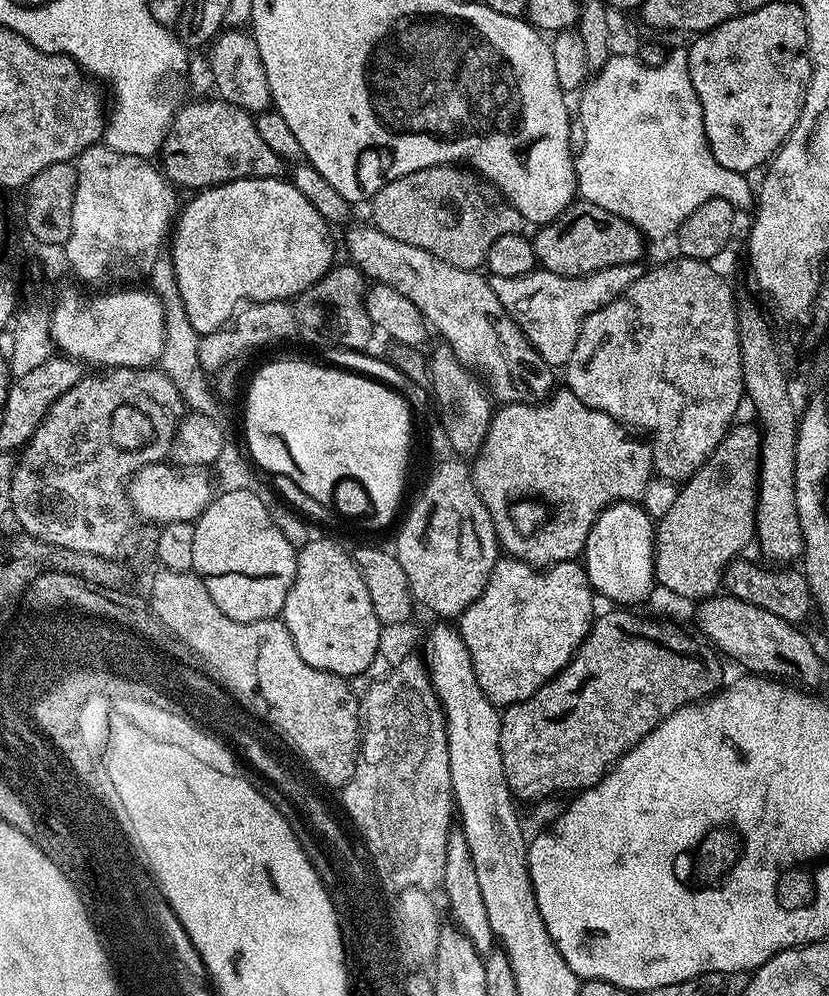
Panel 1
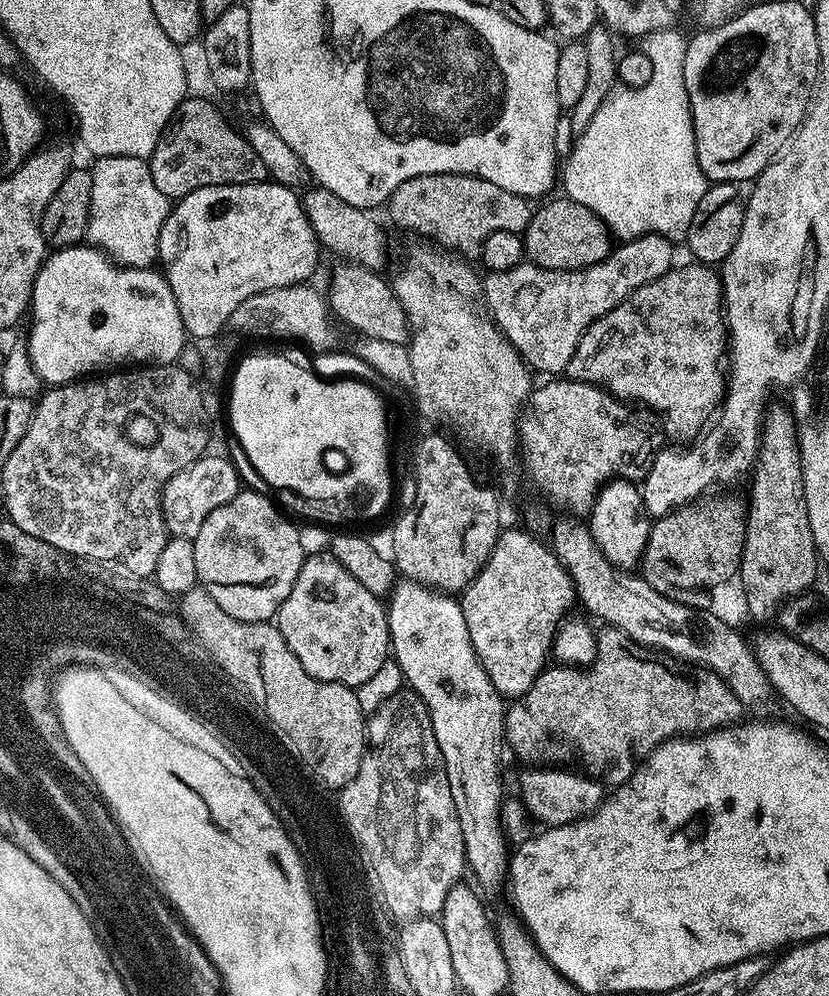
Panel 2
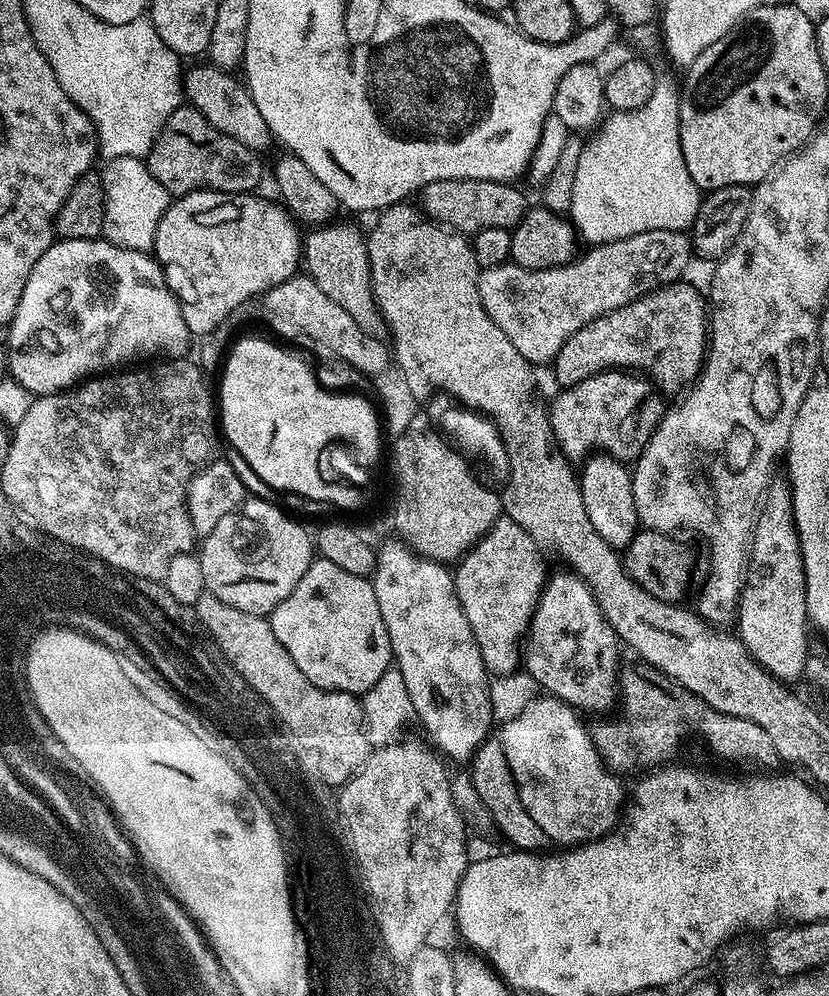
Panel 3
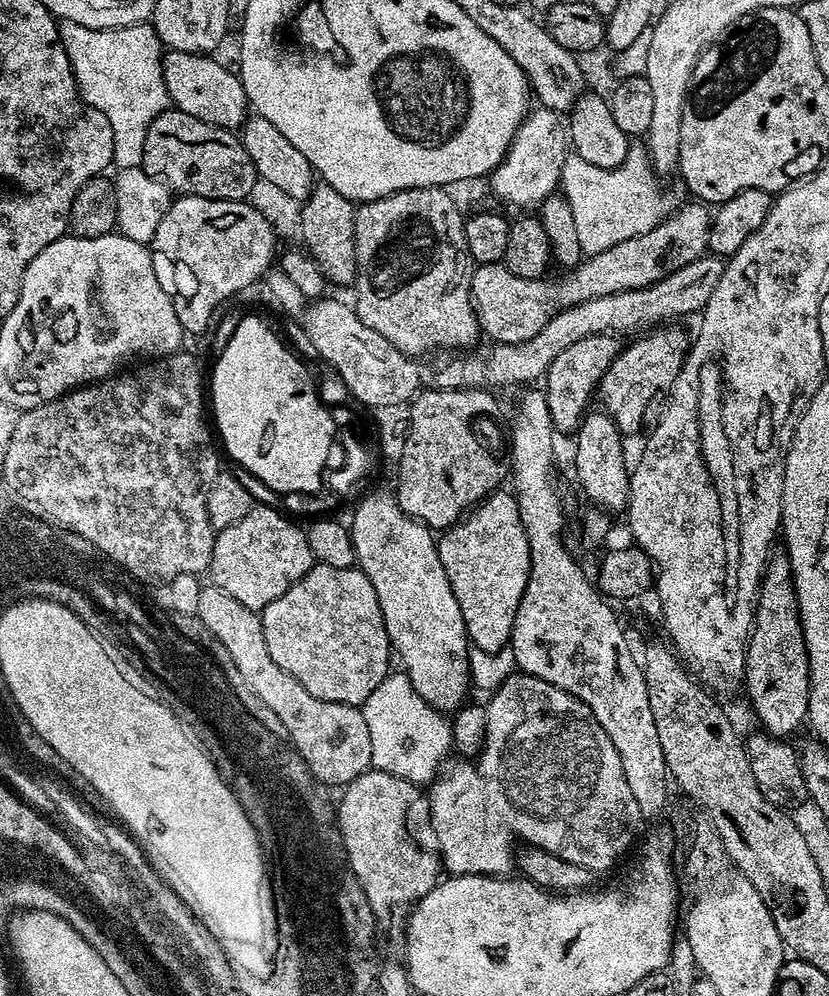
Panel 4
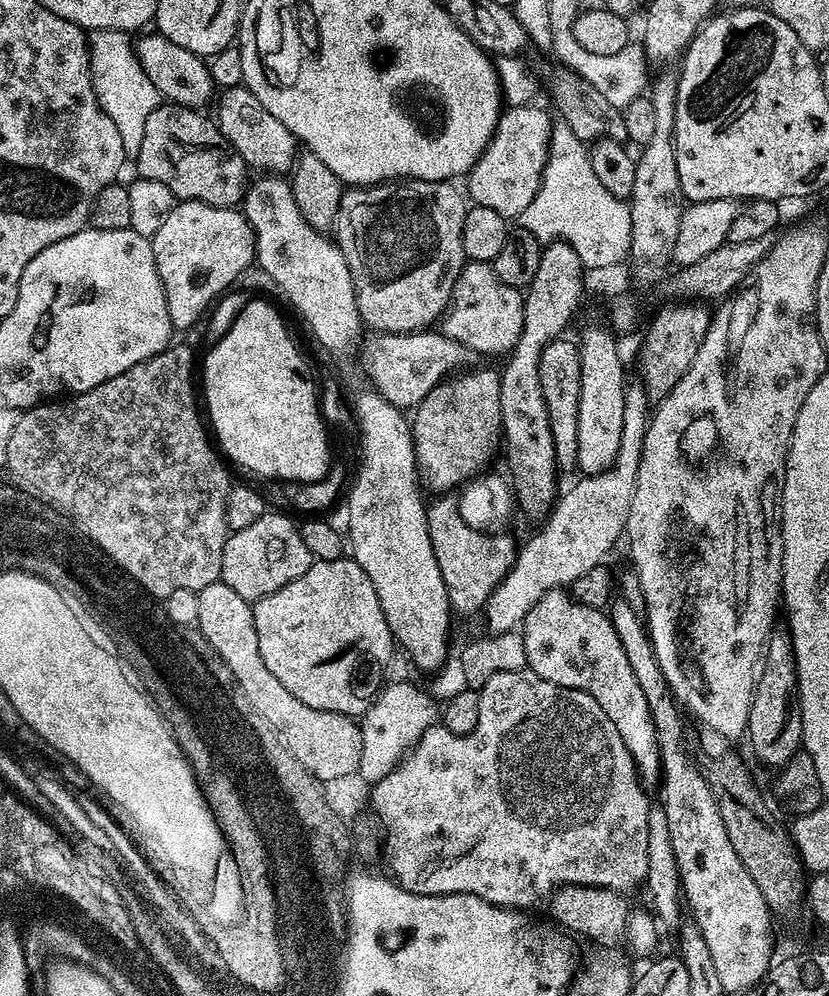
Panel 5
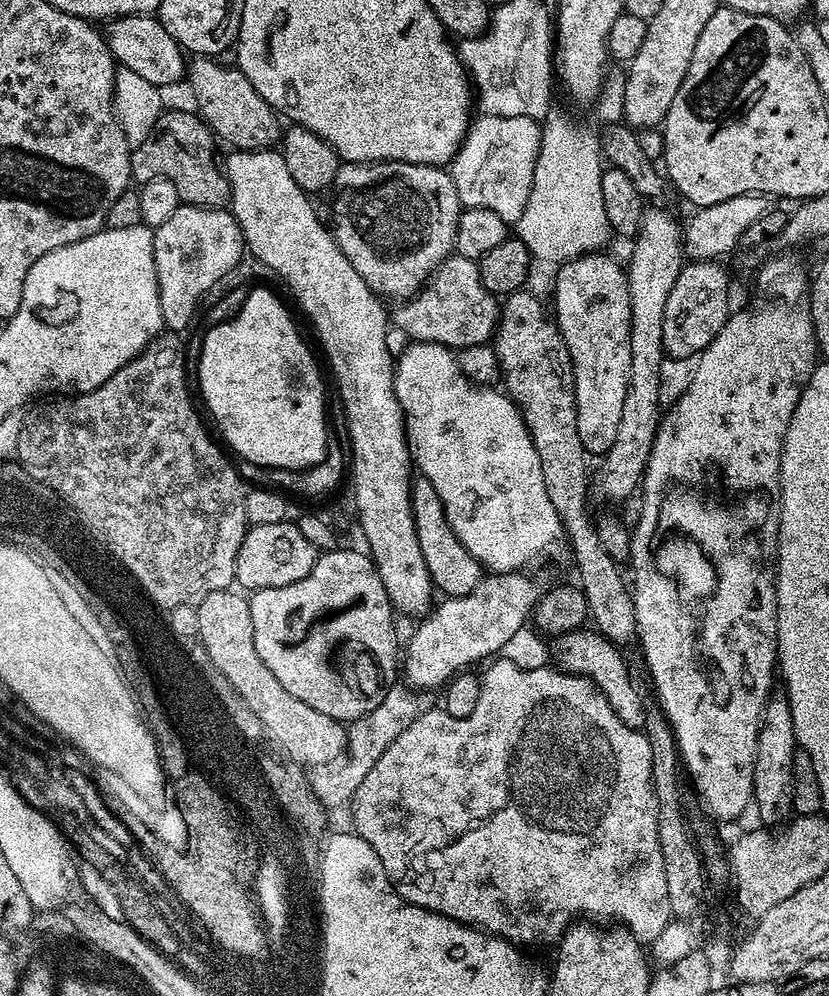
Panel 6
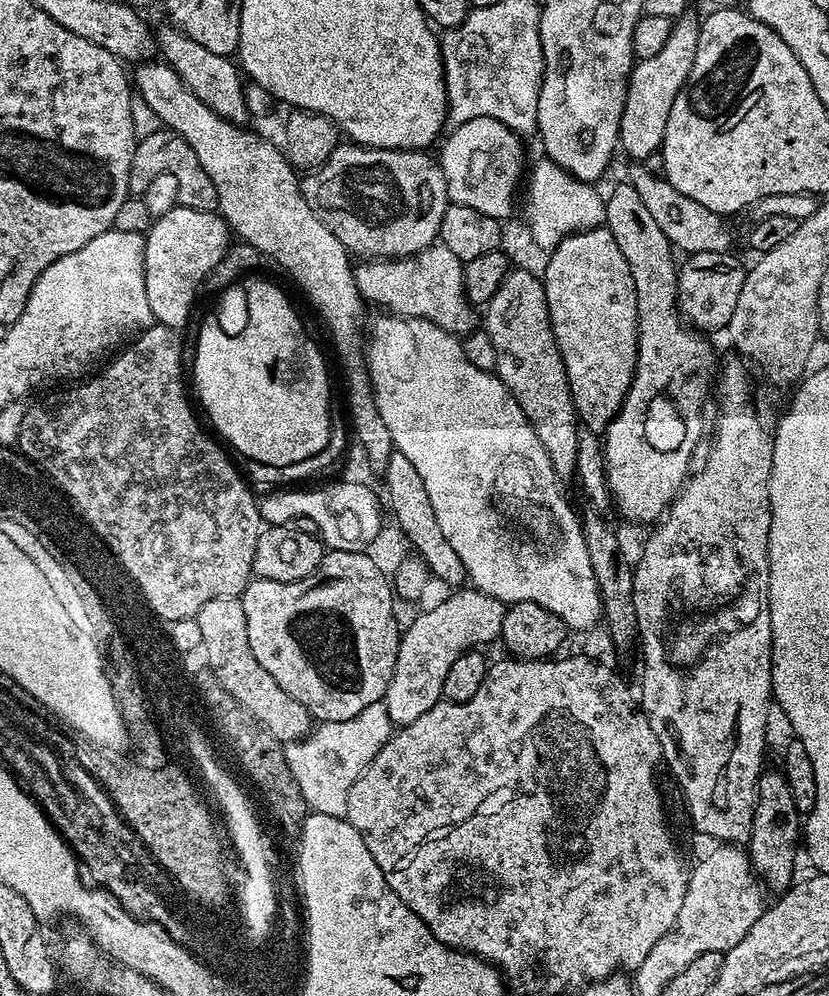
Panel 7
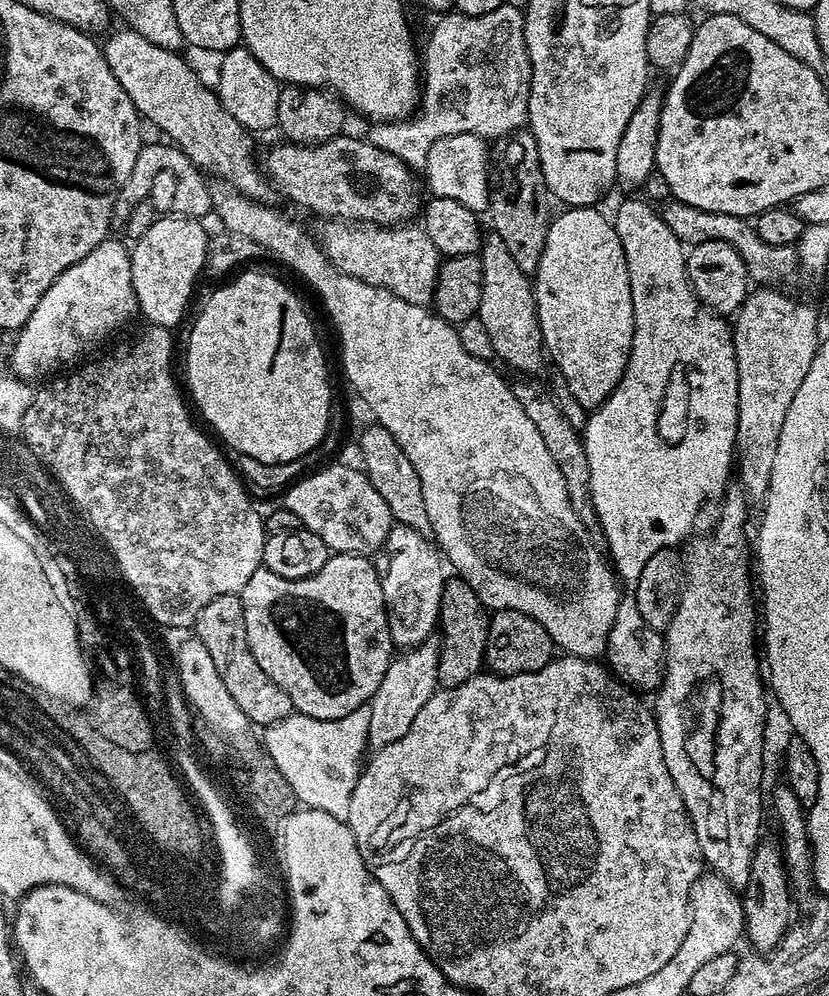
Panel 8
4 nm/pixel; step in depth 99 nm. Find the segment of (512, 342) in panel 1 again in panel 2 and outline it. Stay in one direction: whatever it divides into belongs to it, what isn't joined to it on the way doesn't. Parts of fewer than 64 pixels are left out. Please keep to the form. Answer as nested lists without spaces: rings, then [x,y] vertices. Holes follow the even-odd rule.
[[[312,186],[308,193],[303,193],[304,213],[314,230],[317,240],[325,249],[340,255],[353,264],[361,264],[364,268],[373,270],[383,269],[388,260],[388,252],[384,247],[388,240],[375,220],[375,215],[369,214],[358,206],[350,206],[350,202],[342,202],[338,194],[330,194],[330,190]]]

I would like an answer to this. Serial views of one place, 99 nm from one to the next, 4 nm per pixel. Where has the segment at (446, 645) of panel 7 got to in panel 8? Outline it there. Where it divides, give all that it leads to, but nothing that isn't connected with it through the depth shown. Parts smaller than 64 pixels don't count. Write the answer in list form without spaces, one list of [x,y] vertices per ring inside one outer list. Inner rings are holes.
[[[429,638],[416,648],[401,651],[386,670],[386,678],[382,678],[382,686],[372,695],[368,704],[370,710],[370,730],[368,731],[368,748],[375,750],[382,746],[390,746],[390,742],[398,742],[402,734],[410,730],[414,718],[418,718],[418,710],[430,702],[430,698],[438,690],[438,658],[440,650],[435,639]]]

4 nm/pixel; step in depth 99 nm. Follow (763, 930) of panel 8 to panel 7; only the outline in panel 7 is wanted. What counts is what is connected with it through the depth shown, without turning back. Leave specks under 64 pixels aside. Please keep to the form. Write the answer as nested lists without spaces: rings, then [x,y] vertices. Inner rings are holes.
[[[761,771],[756,787],[754,822],[746,851],[756,879],[769,893],[779,894],[787,892],[794,883],[792,875],[796,872],[796,843],[799,845],[802,840],[802,813],[794,806],[794,798],[783,771],[768,771]]]

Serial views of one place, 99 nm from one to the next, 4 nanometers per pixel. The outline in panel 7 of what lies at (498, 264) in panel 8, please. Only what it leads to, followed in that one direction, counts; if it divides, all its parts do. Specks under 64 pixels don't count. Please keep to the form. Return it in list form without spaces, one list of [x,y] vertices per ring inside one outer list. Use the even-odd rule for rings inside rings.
[[[513,267],[509,271],[507,278],[502,282],[502,286],[498,286],[498,290],[494,294],[494,298],[490,298],[486,305],[486,311],[482,316],[483,331],[490,334],[490,342],[494,342],[494,354],[496,355],[496,370],[495,375],[500,377],[500,380],[506,386],[506,390],[510,390],[510,394],[514,398],[514,402],[518,402],[518,406],[522,406],[522,414],[526,414],[526,422],[534,430],[534,434],[538,434],[538,442],[542,442],[542,446],[546,449],[547,456],[550,457],[550,466],[554,466],[554,474],[556,479],[561,482],[567,482],[568,479],[576,476],[576,463],[578,462],[578,417],[576,415],[576,407],[572,401],[570,394],[570,382],[566,378],[566,366],[562,354],[558,350],[558,342],[554,338],[554,330],[550,322],[550,314],[548,313],[548,303],[546,302],[546,294],[544,293],[544,282],[539,275],[536,276],[532,272],[527,272],[524,268]]]

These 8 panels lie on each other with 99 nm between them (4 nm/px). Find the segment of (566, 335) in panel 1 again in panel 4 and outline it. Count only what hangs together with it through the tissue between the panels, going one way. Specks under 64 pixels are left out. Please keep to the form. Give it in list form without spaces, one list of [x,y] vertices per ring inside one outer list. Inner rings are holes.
[[[691,203],[681,208],[679,205],[672,215],[654,226],[654,230],[646,230],[646,234],[638,234],[638,238],[626,238],[626,242],[618,242],[618,246],[602,254],[581,259],[575,268],[567,269],[557,280],[518,278],[518,274],[510,274],[503,262],[479,265],[472,274],[472,304],[476,307],[481,333],[497,344],[521,344],[534,338],[564,308],[606,294],[649,288],[674,274],[674,270],[682,270],[686,262],[694,262],[708,252],[713,218],[703,203]]]

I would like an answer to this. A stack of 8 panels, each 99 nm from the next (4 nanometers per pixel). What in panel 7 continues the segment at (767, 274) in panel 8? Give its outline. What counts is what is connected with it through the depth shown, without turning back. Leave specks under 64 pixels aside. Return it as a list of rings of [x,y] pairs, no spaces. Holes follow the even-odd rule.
[[[640,162],[633,163],[631,167],[626,176],[627,183],[638,190],[646,210],[654,217],[654,222],[662,229],[662,234],[666,234],[677,253],[726,252],[733,247],[732,232],[728,229],[729,221],[720,213],[694,202],[694,198],[686,198],[686,194],[674,190],[667,178],[650,174]]]

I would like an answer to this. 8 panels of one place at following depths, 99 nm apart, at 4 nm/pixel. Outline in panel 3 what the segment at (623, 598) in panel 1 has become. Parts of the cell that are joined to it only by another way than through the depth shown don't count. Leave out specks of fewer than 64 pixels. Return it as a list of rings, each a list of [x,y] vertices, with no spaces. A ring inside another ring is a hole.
[[[607,454],[589,455],[582,467],[578,472],[580,493],[582,502],[586,502],[586,514],[590,514],[594,530],[606,538],[611,548],[624,550],[641,527],[638,510],[634,506],[631,471],[621,461]]]

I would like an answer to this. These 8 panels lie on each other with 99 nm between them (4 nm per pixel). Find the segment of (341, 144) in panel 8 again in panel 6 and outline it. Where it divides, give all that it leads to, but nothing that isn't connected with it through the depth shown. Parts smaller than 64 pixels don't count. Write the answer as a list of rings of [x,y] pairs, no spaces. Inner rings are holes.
[[[377,160],[374,164],[349,164],[344,162],[341,163],[336,175],[332,194],[332,224],[330,220],[332,237],[336,239],[336,245],[342,250],[342,254],[346,254],[350,266],[354,266],[354,270],[358,270],[358,274],[362,274],[362,282],[366,282],[366,286],[370,286],[370,290],[385,301],[403,302],[409,300],[411,296],[415,296],[432,279],[432,273],[435,272],[438,265],[446,257],[453,255],[462,205],[458,198],[458,190],[454,186],[454,178],[447,167],[435,164],[411,164],[401,160]]]

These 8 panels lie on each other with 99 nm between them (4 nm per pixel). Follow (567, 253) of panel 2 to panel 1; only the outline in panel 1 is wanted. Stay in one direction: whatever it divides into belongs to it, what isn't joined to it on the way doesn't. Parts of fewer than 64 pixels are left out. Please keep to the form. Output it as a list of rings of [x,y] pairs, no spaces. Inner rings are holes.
[[[588,200],[574,202],[557,220],[543,225],[532,240],[539,267],[545,272],[559,276],[589,276],[606,266],[635,264],[641,258],[646,245],[646,237],[626,218],[602,210]]]

